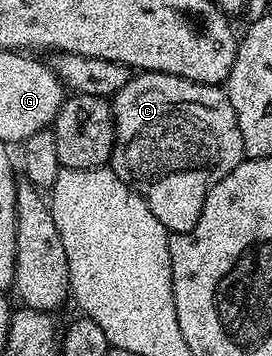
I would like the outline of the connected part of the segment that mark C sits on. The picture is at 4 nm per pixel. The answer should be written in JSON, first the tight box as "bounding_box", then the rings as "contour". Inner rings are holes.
{"bounding_box":[109,71,246,232],"contour":[[[144,71],[113,95],[112,106],[114,148],[109,166],[116,177],[146,200],[167,232],[192,230],[212,185],[228,177],[246,155],[229,94],[221,86]]]}

